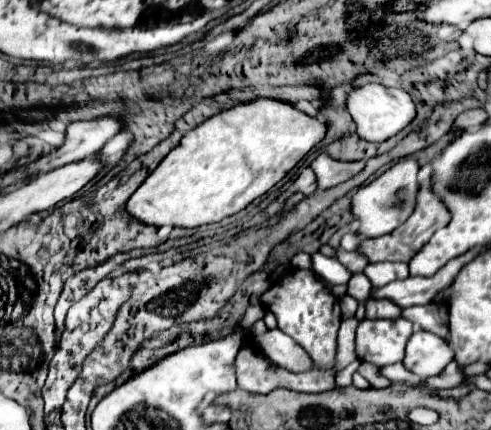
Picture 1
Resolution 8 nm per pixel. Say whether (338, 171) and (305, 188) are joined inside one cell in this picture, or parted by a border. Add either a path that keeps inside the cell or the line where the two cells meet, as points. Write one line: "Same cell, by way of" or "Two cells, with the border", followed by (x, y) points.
Two cells, with the border (310, 167), (314, 171), (314, 174), (316, 174), (319, 192)

